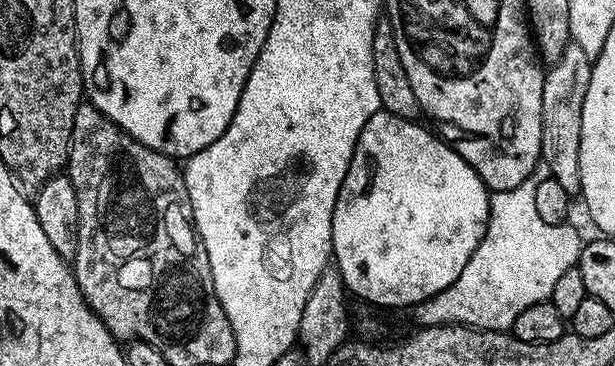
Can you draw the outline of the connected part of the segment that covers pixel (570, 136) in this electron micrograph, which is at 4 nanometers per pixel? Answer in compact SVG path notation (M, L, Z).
M569 44L566 52L547 67L542 84L542 148L540 157L543 169L570 196L580 192L580 137L582 136L582 100L586 100L586 88L590 84L593 61L580 47Z

